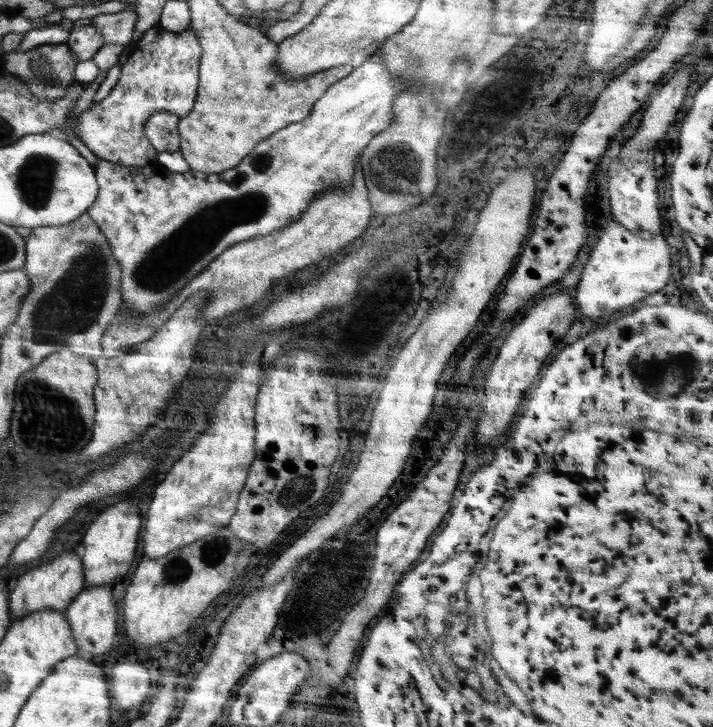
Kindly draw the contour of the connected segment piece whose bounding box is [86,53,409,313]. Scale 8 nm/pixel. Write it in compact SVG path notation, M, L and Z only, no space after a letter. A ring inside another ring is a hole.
M373 53L360 66L353 67L353 71L348 76L332 84L326 92L322 94L322 97L313 104L311 113L304 120L301 120L298 124L285 126L282 130L274 132L272 136L259 142L254 147L254 150L243 158L239 166L237 165L230 170L226 170L223 174L204 174L193 169L184 173L175 173L167 169L164 165L161 165L158 161L152 161L150 164L144 166L124 166L114 162L107 162L97 157L96 167L94 169L96 180L98 181L99 193L94 204L86 210L86 213L90 215L90 218L92 218L94 222L98 223L98 227L101 228L104 237L108 239L108 243L110 243L110 247L112 247L114 259L120 263L120 271L122 271L122 276L120 276L120 287L123 297L122 304L132 310L138 310L144 313L156 311L158 306L164 305L166 301L172 299L172 296L175 296L180 290L184 290L186 283L200 274L200 271L206 269L206 267L210 265L210 262L216 259L216 257L222 254L228 247L248 238L258 235L268 235L274 231L288 227L288 223L296 221L296 219L302 215L301 212L306 211L310 199L314 199L316 195L320 195L322 191L330 189L330 187L340 187L340 189L342 189L342 187L350 187L350 185L352 185L352 175L354 175L354 160L356 157L362 156L364 148L366 148L366 145L378 132L382 132L384 128L388 129L388 126L392 124L392 120L394 120L392 104L394 104L396 98L400 97L407 90L406 85L409 84L408 77L403 80L402 77L398 77L394 71L390 73L390 69L386 67L386 63L384 63L382 57L381 54Z

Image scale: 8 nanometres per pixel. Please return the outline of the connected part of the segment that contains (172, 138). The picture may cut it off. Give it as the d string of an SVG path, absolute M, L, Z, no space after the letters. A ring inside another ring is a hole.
M158 110L152 112L144 123L144 136L157 152L178 152L179 132L177 129L179 114Z

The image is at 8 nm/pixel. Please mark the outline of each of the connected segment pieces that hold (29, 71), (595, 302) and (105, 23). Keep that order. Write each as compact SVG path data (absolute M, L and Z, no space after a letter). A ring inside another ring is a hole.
M64 43L43 45L28 53L8 53L3 57L6 72L24 81L28 91L40 100L58 100L58 98L66 96L69 89L75 84L74 69L78 61Z
M614 218L603 226L599 235L600 239L582 270L578 288L574 290L575 306L580 306L578 314L586 314L590 318L608 316L668 284L672 272L672 254L664 236L656 234L650 240L642 239Z
M125 10L116 14L100 14L91 23L102 35L105 44L126 45L134 35L138 14L135 10Z

